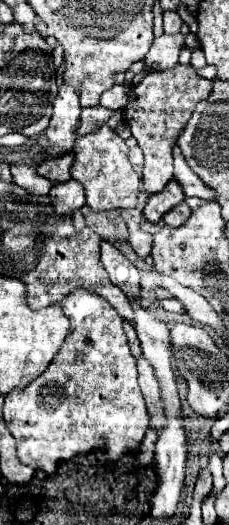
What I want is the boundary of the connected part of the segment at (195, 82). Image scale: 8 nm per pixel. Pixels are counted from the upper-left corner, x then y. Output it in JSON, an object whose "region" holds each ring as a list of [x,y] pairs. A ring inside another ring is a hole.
{"region":[[[178,64],[172,70],[150,72],[138,86],[130,88],[128,106],[122,114],[132,128],[132,136],[138,140],[138,146],[144,152],[142,190],[146,194],[160,192],[172,180],[172,146],[176,144],[184,124],[190,120],[194,106],[208,98],[210,86],[212,82],[196,76],[192,66]]]}

